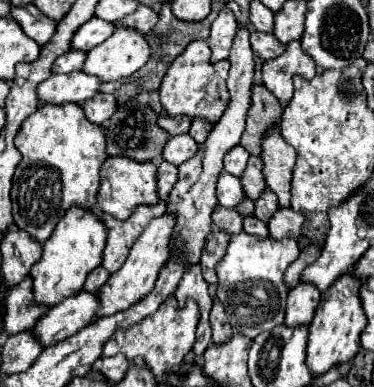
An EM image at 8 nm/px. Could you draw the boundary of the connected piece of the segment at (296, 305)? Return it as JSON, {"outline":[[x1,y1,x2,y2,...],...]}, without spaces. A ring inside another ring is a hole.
{"outline":[[299,281,295,287,291,287,289,297,287,297,285,325,289,325,289,327,309,325,319,299,321,299,321,291,313,283]]}

